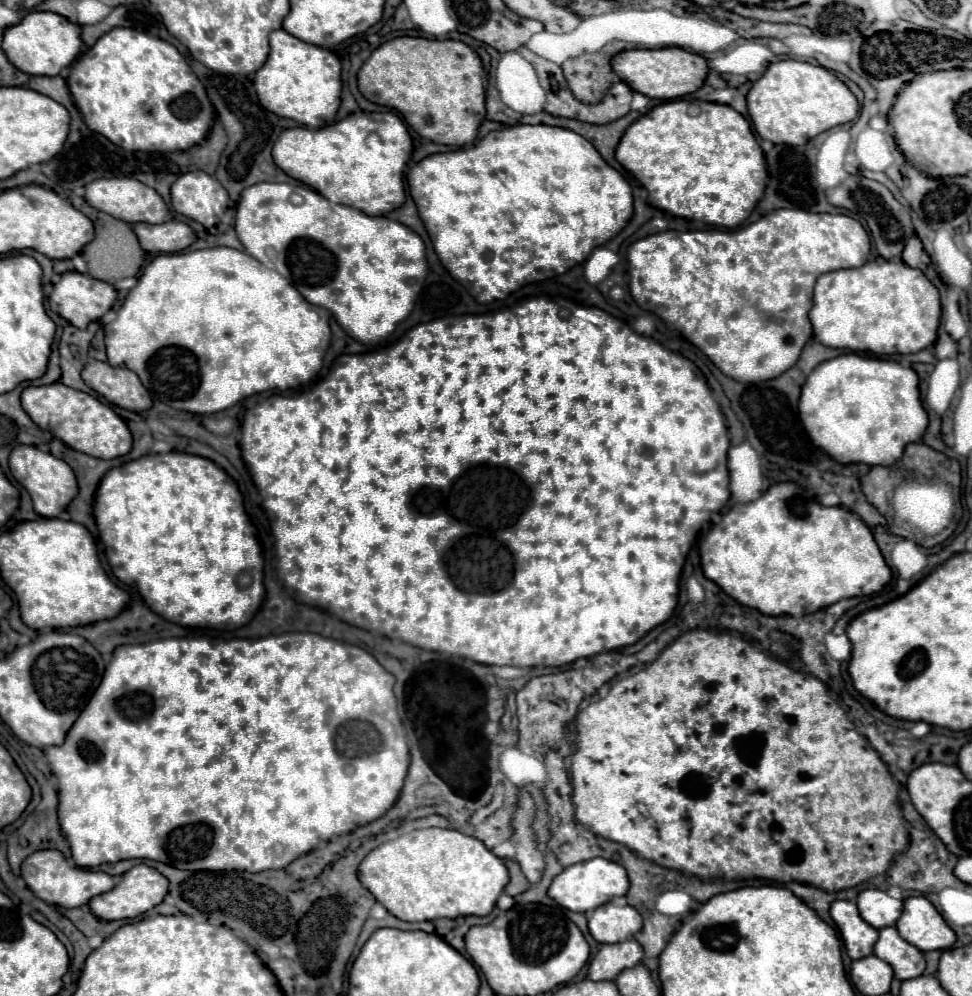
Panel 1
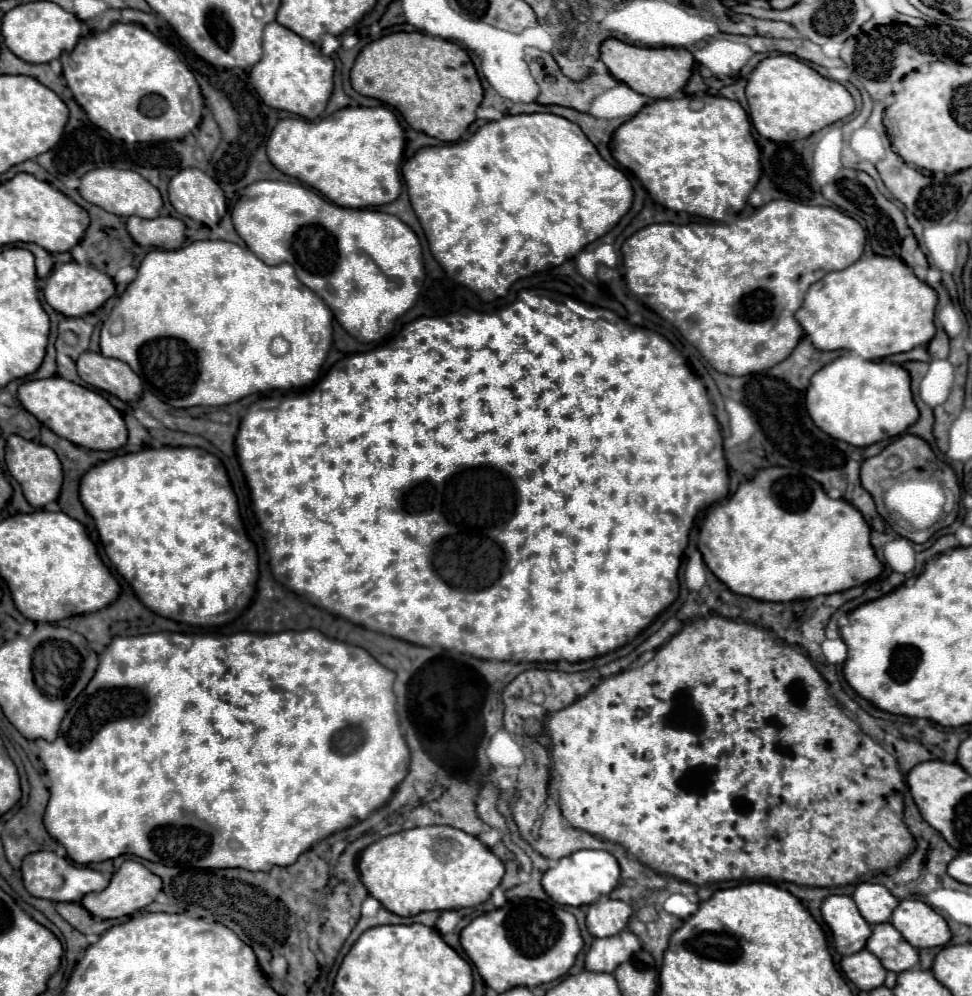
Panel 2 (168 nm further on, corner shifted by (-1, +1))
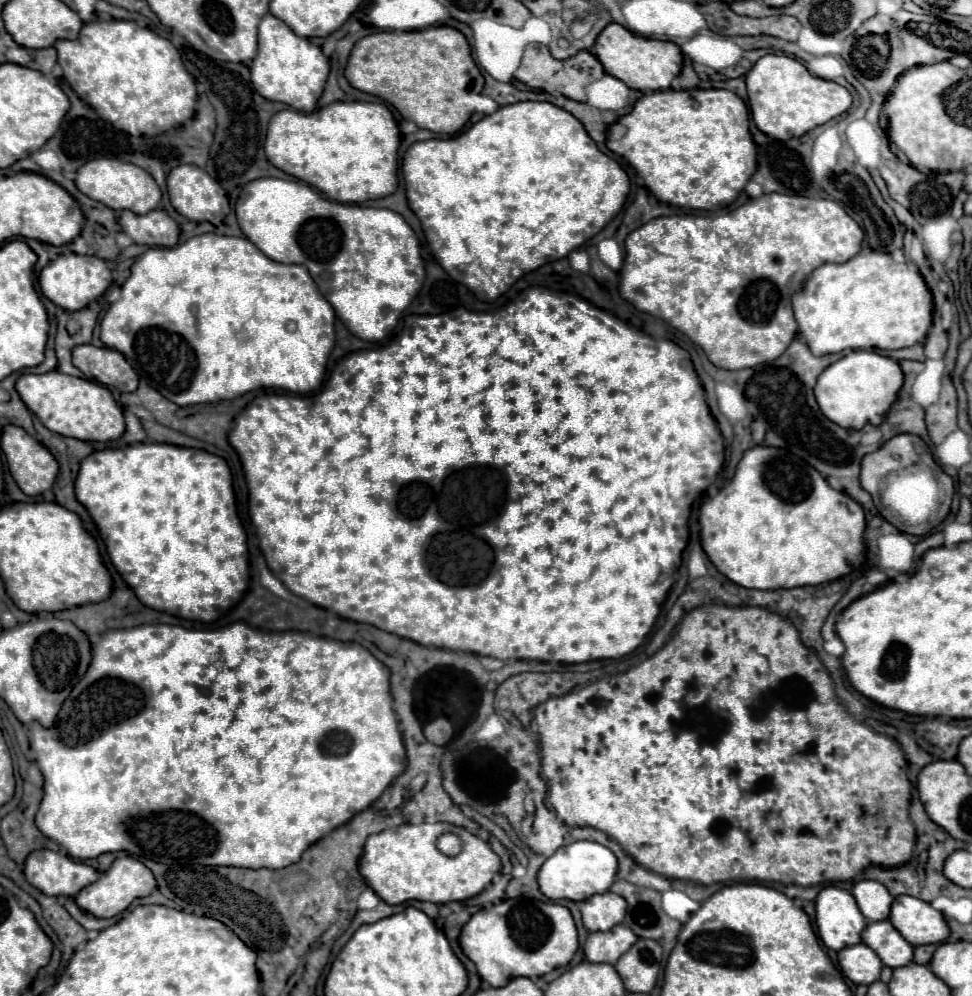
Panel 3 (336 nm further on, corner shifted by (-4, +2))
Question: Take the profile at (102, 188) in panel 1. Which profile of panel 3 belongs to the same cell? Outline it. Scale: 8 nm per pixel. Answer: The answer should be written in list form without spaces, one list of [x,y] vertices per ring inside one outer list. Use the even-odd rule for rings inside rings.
[[[95,158],[93,162],[87,162],[81,166],[81,170],[77,170],[75,186],[89,198],[103,202],[113,210],[131,210],[135,214],[147,214],[155,210],[161,200],[161,190],[149,172],[117,158]]]

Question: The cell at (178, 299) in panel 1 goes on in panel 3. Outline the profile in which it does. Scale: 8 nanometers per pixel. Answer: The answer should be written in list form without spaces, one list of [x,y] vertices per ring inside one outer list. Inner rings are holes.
[[[201,234],[193,236],[183,244],[177,244],[173,248],[149,248],[145,254],[141,254],[133,266],[131,276],[121,286],[121,296],[117,302],[109,306],[101,320],[101,342],[113,350],[119,350],[127,362],[135,368],[135,372],[149,382],[155,390],[159,390],[167,400],[189,406],[189,404],[203,404],[203,402],[219,402],[219,400],[233,400],[245,392],[257,390],[257,388],[283,388],[295,394],[311,394],[321,388],[325,364],[329,358],[329,352],[335,342],[335,312],[329,306],[329,302],[321,296],[317,290],[313,278],[305,270],[305,266],[299,264],[279,264],[269,260],[253,242],[247,238],[235,238],[235,236],[217,236],[217,234]]]

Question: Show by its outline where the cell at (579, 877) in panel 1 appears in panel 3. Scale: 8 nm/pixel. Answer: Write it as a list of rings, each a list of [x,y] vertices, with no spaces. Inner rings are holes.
[[[577,840],[573,844],[561,846],[559,850],[555,850],[553,856],[549,856],[543,862],[543,866],[539,868],[537,882],[541,892],[551,900],[567,898],[573,902],[581,902],[593,894],[607,892],[615,880],[615,874],[617,874],[617,858],[609,848],[591,840]]]

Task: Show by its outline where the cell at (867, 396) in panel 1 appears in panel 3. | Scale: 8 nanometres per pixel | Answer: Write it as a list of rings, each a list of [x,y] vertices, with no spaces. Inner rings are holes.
[[[853,350],[841,360],[833,362],[817,378],[815,398],[821,412],[843,428],[859,430],[865,424],[879,426],[897,398],[897,390],[903,384],[903,372],[899,364],[873,350]]]

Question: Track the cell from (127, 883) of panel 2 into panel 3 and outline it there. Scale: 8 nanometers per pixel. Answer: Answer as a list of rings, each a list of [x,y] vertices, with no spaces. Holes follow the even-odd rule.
[[[124,855],[123,858],[115,858],[111,868],[107,872],[103,872],[97,878],[97,882],[85,886],[85,890],[81,890],[81,894],[75,896],[75,902],[81,910],[91,912],[97,918],[113,918],[113,916],[121,914],[135,898],[149,896],[151,890],[155,890],[155,888],[157,888],[157,882],[155,882],[155,876],[151,874],[151,870],[135,857]]]

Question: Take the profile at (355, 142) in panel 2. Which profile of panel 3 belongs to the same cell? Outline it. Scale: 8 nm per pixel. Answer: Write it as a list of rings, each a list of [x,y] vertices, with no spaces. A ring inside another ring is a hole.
[[[333,102],[311,114],[291,108],[275,112],[269,120],[269,134],[265,136],[265,156],[275,168],[307,182],[323,192],[329,200],[361,204],[395,192],[399,142],[401,132],[387,106],[379,102]]]

